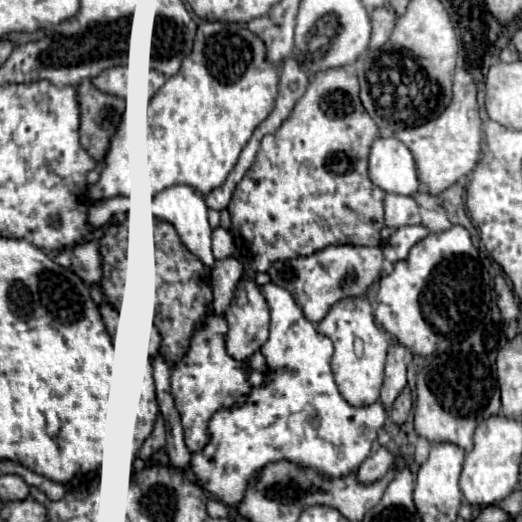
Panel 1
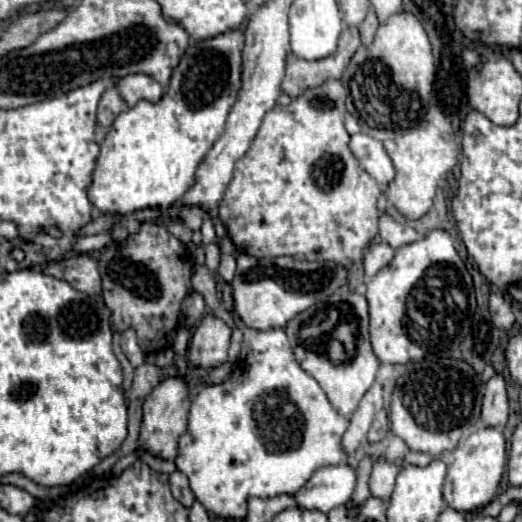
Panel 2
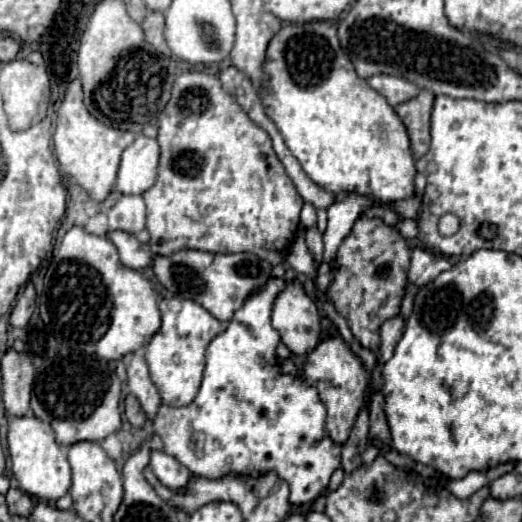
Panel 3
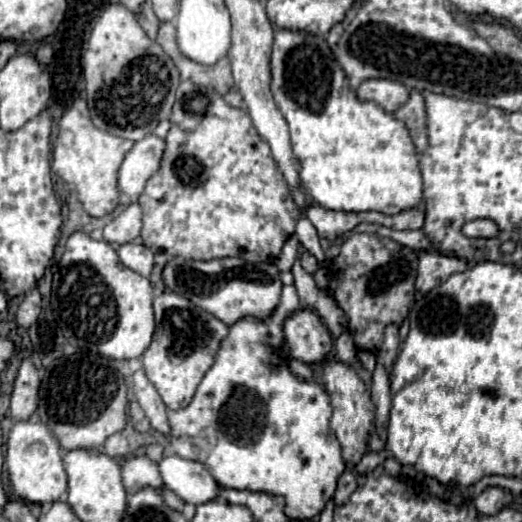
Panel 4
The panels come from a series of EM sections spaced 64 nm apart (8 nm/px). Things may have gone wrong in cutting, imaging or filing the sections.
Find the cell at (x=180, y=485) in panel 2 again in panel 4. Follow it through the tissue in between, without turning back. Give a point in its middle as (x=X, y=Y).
(x=346, y=484)

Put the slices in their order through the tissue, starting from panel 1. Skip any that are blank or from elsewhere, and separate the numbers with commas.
1, 3, 4, 2

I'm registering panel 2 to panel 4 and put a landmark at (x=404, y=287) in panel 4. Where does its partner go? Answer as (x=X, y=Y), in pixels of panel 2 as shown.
(x=116, y=286)

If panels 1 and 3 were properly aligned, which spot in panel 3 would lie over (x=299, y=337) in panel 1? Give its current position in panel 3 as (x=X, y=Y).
(x=238, y=330)

